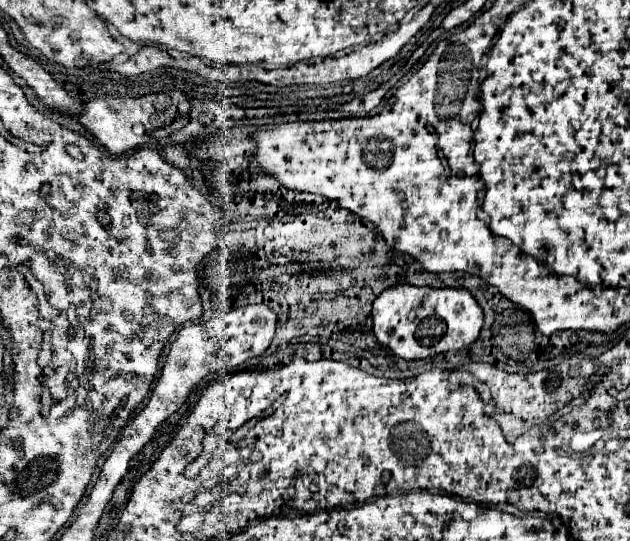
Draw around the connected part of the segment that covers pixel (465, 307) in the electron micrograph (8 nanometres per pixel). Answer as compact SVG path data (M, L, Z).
M400 284L386 288L372 304L372 330L380 344L404 360L460 350L472 344L482 328L482 308L464 288L430 288Z

